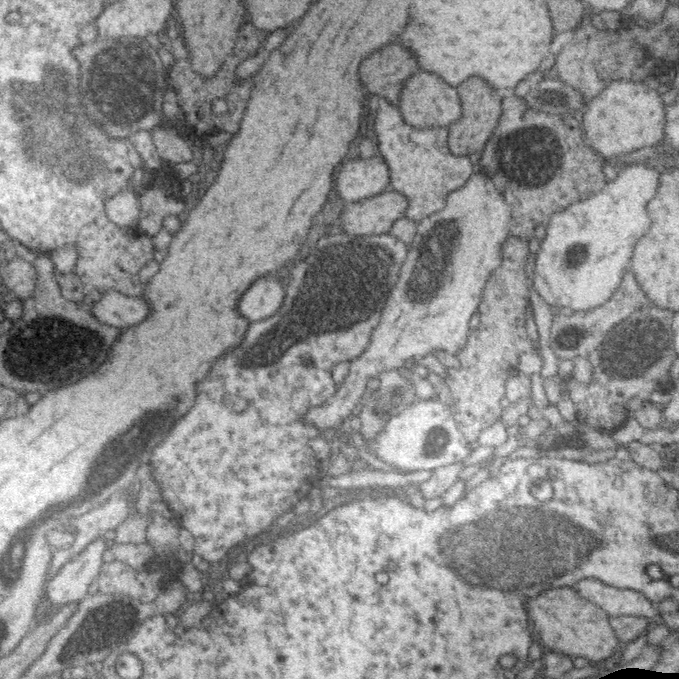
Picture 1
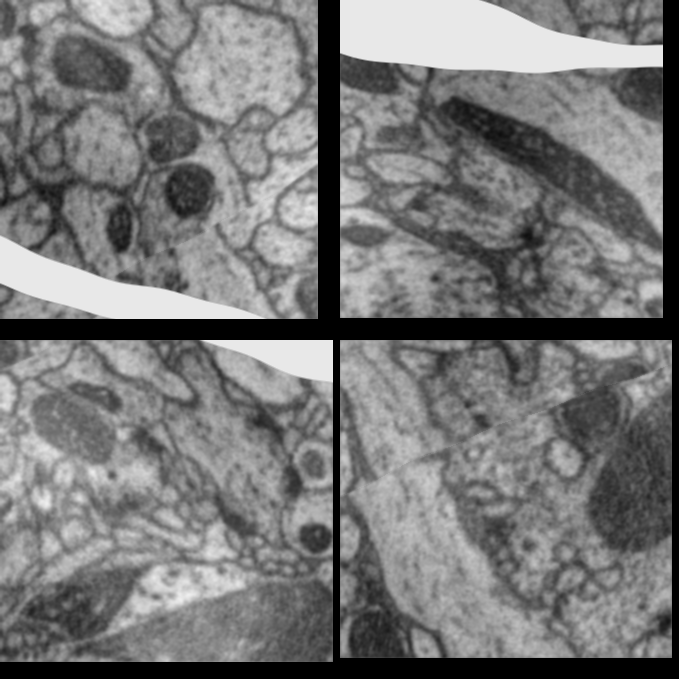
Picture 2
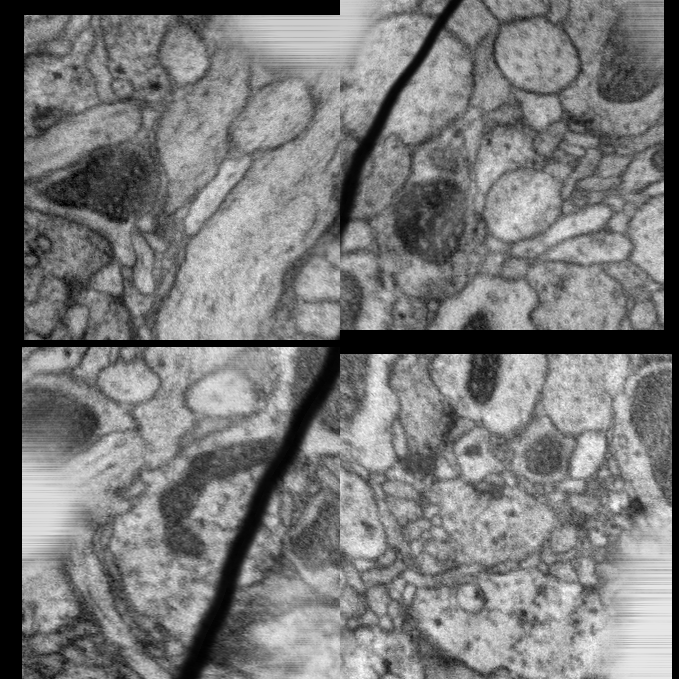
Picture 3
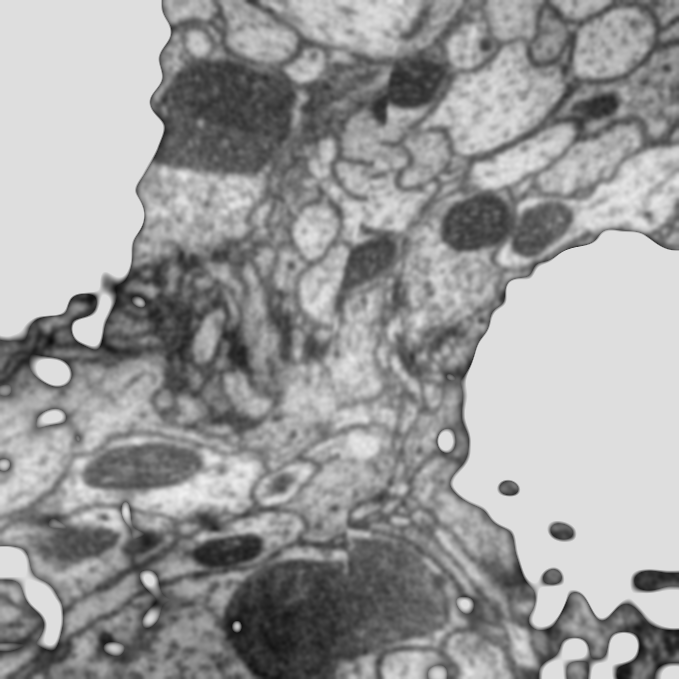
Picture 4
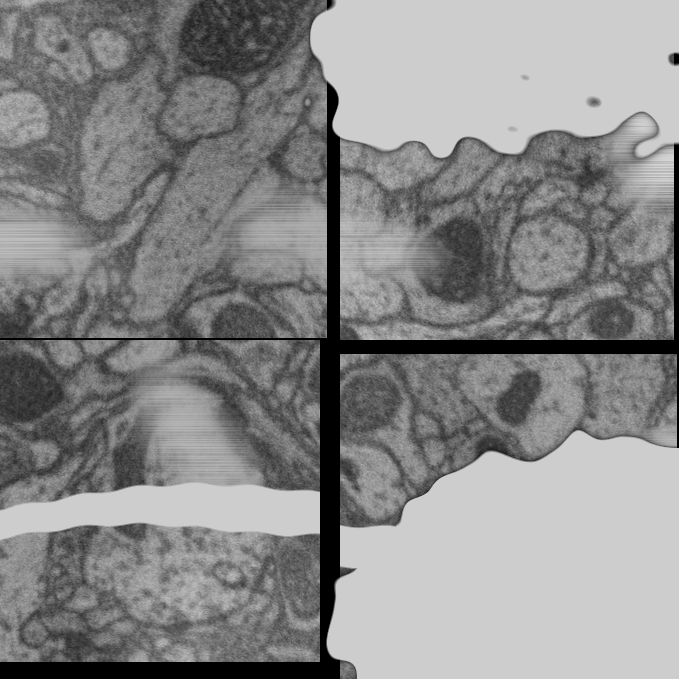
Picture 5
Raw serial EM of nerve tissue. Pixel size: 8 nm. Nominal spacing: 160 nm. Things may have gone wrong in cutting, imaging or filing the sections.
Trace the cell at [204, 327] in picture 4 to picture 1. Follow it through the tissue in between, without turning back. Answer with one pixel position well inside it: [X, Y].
[261, 302]

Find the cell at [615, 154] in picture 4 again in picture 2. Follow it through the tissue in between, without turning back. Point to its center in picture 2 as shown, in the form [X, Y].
[99, 146]

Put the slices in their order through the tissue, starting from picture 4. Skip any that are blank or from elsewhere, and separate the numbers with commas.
4, 2, 1, 3, 5

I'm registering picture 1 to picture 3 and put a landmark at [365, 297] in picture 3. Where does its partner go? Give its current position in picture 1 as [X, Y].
[477, 241]

